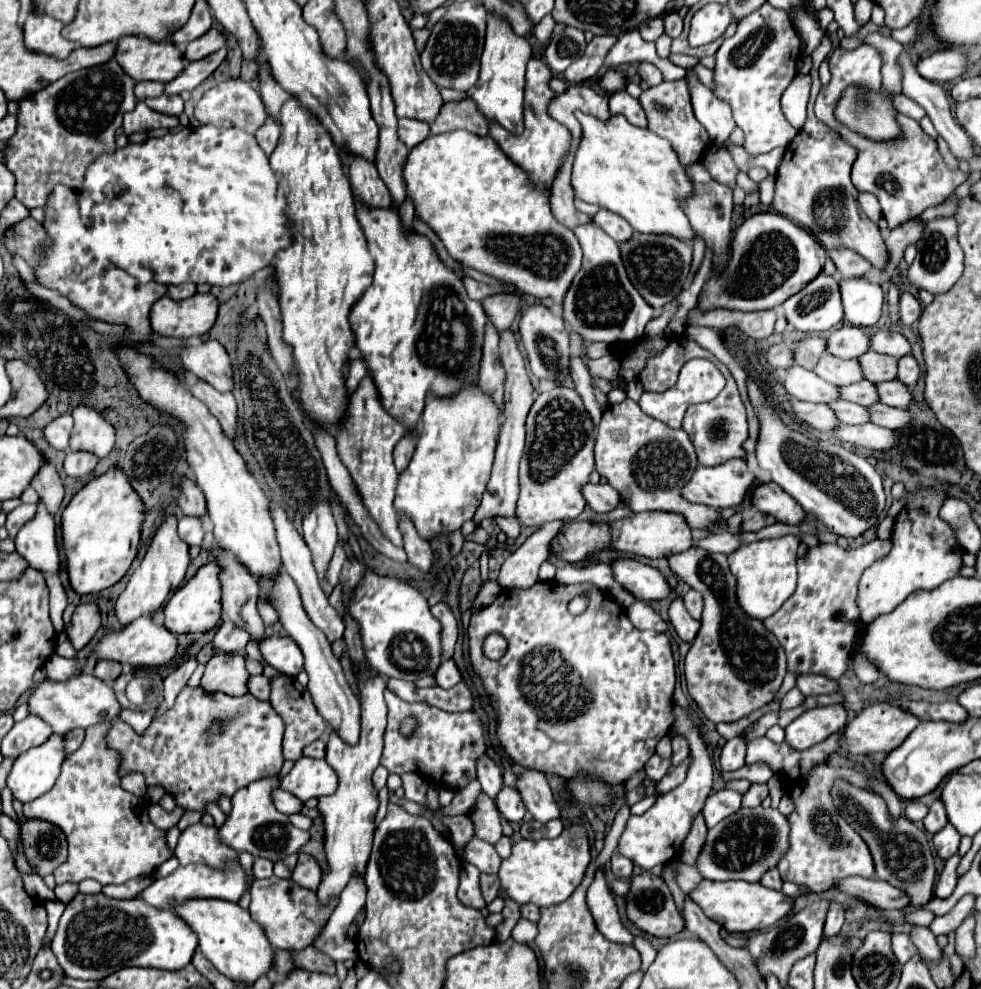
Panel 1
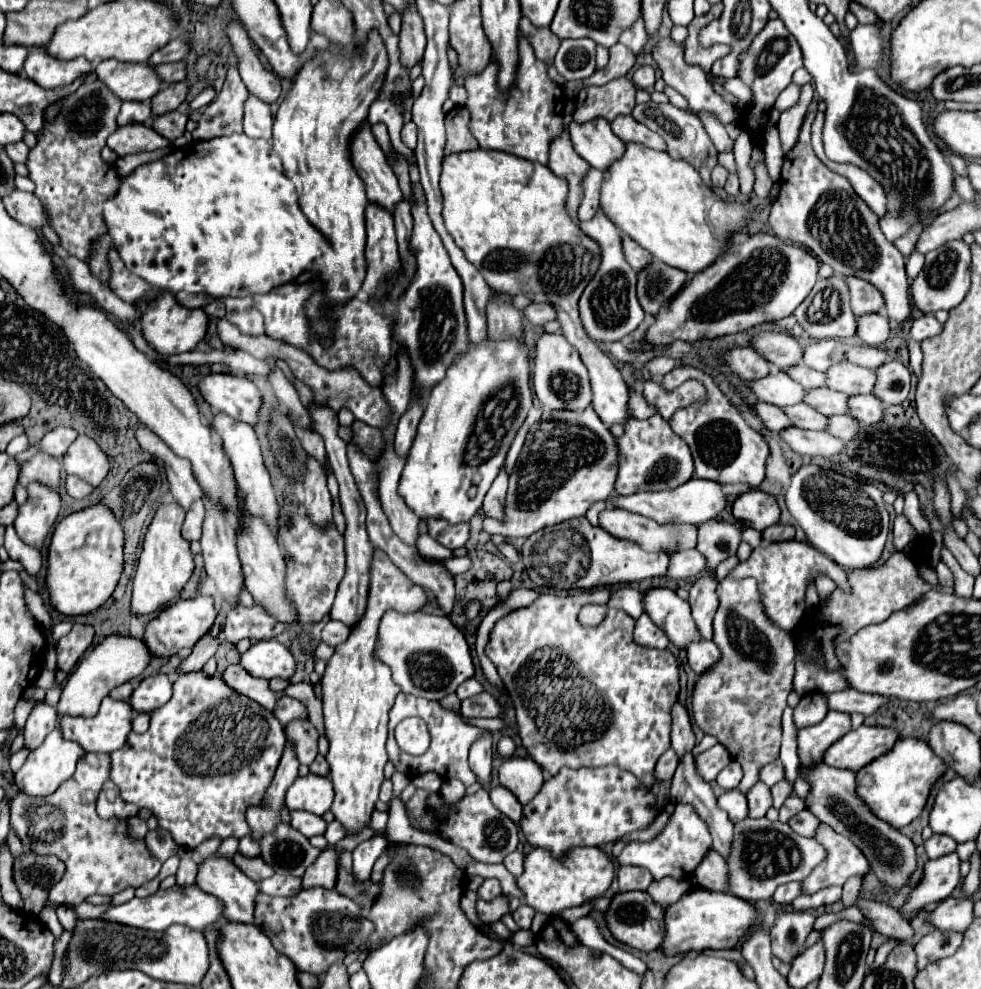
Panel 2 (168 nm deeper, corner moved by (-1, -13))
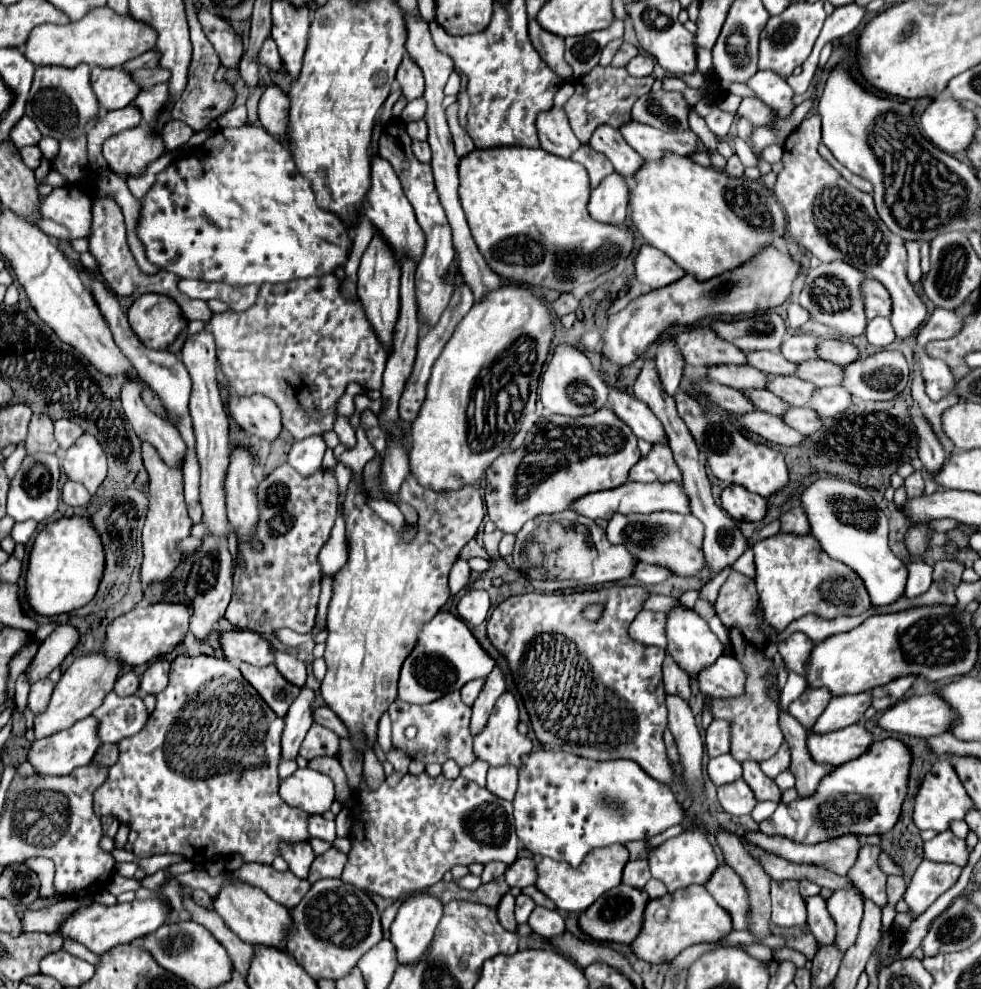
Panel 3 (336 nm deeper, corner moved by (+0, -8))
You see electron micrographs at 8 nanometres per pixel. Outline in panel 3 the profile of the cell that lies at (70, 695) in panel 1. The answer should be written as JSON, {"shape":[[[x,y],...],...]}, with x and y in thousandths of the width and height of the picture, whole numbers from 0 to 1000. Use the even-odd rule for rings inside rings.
{"shape":[[[115,699],[105,707],[103,715],[95,721],[99,727],[99,745],[103,751],[119,751],[131,743],[144,739],[150,731],[152,721],[146,707],[140,703],[121,705]]]}

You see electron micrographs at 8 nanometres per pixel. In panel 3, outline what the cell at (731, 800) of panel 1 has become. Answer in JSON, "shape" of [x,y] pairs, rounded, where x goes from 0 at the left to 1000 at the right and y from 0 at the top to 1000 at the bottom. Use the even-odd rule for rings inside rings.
{"shape":[[[757,788],[731,796],[731,804],[737,820],[745,824],[761,824],[772,814],[768,800],[764,800],[764,794]]]}

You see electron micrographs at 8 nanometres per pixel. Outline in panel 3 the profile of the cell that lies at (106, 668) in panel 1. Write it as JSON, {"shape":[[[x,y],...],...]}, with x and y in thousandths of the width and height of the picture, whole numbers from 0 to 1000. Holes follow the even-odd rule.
{"shape":[[[134,678],[125,680],[117,691],[117,701],[123,703],[123,705],[136,703],[136,701],[140,701],[140,697],[142,697],[142,685],[138,680],[134,680]]]}

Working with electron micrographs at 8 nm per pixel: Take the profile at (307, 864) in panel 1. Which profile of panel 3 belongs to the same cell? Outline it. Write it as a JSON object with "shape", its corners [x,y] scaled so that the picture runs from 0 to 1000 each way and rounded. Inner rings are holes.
{"shape":[[[337,856],[333,862],[321,867],[313,891],[321,893],[321,891],[325,891],[329,887],[348,887],[352,873],[354,873],[354,865],[348,862],[341,856]]]}

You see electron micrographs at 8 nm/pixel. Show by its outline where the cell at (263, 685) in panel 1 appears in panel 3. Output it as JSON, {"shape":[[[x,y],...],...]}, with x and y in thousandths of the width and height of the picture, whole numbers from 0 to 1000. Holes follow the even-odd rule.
{"shape":[[[331,713],[319,719],[319,729],[333,735],[333,737],[337,737],[346,745],[354,745],[354,737],[348,731],[348,727],[344,727],[344,723],[339,723],[339,719],[335,719],[335,715],[331,715]]]}

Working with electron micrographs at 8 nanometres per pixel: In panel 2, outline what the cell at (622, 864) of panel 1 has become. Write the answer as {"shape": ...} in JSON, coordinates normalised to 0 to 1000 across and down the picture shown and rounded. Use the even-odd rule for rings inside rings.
{"shape":[[[632,876],[630,878],[630,894],[632,900],[659,900],[665,892],[665,884],[659,882],[659,878],[652,876]]]}

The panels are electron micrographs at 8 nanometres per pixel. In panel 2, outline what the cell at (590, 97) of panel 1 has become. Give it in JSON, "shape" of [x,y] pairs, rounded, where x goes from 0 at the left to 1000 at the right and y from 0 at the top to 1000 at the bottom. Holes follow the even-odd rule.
{"shape":[[[603,121],[601,125],[581,125],[581,140],[587,154],[610,172],[620,172],[626,162],[632,162],[638,148],[626,138],[618,121]]]}

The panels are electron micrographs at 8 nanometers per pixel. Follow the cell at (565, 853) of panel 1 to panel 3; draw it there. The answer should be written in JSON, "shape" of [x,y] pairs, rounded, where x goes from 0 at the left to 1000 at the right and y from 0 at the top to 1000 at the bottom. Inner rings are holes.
{"shape":[[[635,854],[611,856],[609,860],[600,860],[594,869],[592,877],[580,877],[580,873],[570,873],[560,867],[547,873],[547,893],[545,897],[560,907],[568,919],[572,921],[596,921],[604,911],[609,911],[617,901],[629,897],[633,893],[633,881],[641,869],[641,862]]]}

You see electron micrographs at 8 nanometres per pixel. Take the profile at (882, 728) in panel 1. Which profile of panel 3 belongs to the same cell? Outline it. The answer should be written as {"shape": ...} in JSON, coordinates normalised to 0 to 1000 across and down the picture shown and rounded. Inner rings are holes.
{"shape":[[[872,731],[839,743],[827,741],[823,745],[823,755],[829,767],[833,767],[835,771],[847,771],[851,776],[878,765],[888,755],[888,751],[890,743],[882,737],[880,731]]]}

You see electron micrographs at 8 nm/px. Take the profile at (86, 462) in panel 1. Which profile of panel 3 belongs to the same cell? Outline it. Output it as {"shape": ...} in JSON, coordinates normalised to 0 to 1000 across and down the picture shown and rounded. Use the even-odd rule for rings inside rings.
{"shape":[[[68,486],[68,488],[64,490],[62,503],[64,503],[64,507],[66,507],[68,511],[72,511],[72,513],[85,513],[85,511],[89,511],[91,505],[93,505],[91,496],[89,496],[83,488],[76,488],[76,486]]]}

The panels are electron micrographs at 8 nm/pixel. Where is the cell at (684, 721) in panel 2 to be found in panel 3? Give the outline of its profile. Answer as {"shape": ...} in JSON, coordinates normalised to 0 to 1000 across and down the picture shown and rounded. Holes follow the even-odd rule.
{"shape":[[[682,662],[678,664],[678,670],[676,670],[676,691],[678,691],[680,703],[690,703],[690,705],[694,705],[698,709],[704,707],[702,683]]]}

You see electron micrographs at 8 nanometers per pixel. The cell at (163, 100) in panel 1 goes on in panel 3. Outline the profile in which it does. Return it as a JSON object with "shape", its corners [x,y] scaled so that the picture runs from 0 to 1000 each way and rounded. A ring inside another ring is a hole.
{"shape":[[[176,120],[176,122],[170,122],[166,126],[164,137],[166,137],[166,143],[168,143],[168,151],[178,153],[180,149],[185,149],[187,145],[193,143],[193,139],[197,137],[197,130],[191,124],[185,124],[185,122]]]}

